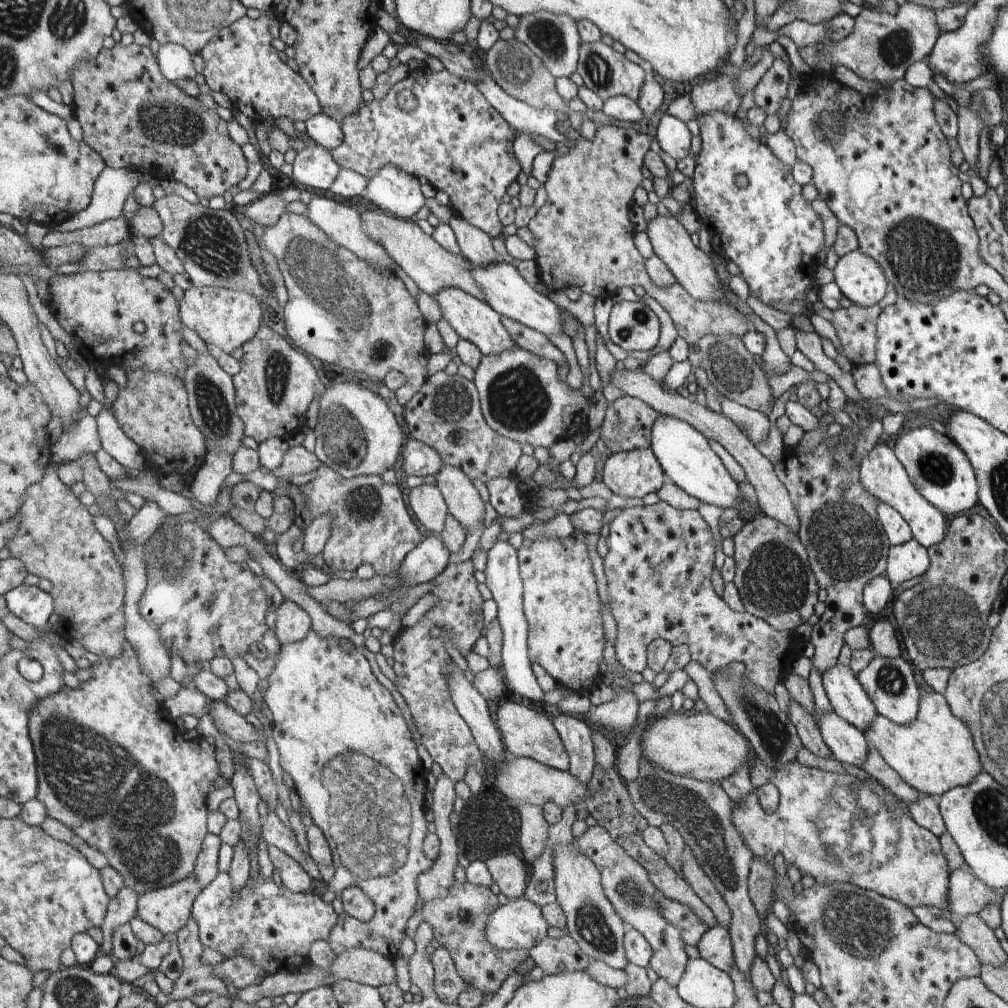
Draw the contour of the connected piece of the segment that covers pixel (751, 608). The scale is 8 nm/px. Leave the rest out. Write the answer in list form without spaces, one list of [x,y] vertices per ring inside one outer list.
[[[758,514],[753,519],[745,521],[742,529],[732,539],[735,548],[733,583],[738,589],[745,610],[751,615],[769,621],[779,631],[794,632],[800,624],[807,622],[808,618],[814,614],[814,606],[818,602],[819,586],[809,563],[808,551],[802,544],[798,533],[773,517]]]

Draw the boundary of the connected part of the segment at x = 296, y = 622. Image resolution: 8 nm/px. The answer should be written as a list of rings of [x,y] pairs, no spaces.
[[[284,600],[277,608],[275,634],[281,646],[301,641],[311,629],[309,614],[292,600]]]

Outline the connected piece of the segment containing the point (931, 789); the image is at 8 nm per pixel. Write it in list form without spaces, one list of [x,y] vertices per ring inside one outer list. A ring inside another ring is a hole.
[[[936,691],[925,695],[922,694],[919,711],[913,723],[899,725],[878,714],[875,721],[863,735],[868,744],[876,748],[883,756],[888,766],[893,768],[904,779],[906,784],[913,786],[920,793],[939,797],[951,788],[970,784],[972,779],[983,770],[983,764],[978,751],[975,749],[969,726],[966,726],[963,720],[953,715],[945,696]]]

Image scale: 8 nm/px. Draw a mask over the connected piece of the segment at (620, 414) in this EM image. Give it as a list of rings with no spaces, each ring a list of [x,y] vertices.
[[[625,395],[609,405],[601,437],[606,453],[647,449],[651,445],[651,428],[661,414],[643,400]]]

